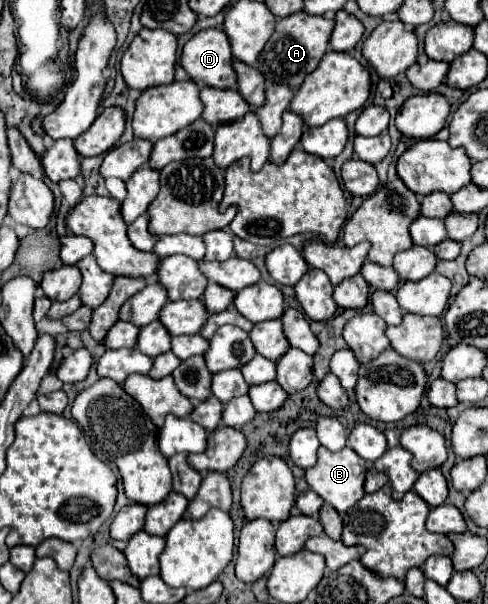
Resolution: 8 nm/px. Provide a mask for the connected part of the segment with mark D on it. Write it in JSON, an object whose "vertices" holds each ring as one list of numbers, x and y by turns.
{"vertices":[[209,28,197,32,183,46,181,66,193,82,201,86,227,90,237,86,237,76,231,68,231,58,233,54,225,32]]}

